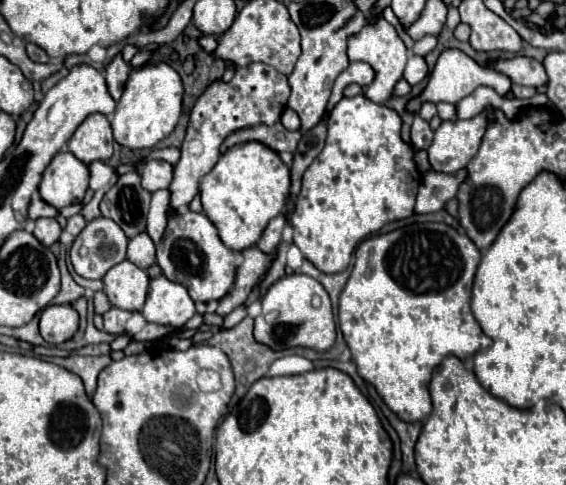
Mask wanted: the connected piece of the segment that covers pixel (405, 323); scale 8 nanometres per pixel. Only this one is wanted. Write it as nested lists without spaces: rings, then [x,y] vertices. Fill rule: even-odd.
[[[414,223],[384,235],[374,235],[356,249],[354,269],[340,295],[340,329],[352,351],[358,375],[372,383],[388,409],[406,423],[424,421],[430,415],[432,401],[428,383],[434,367],[440,365],[446,355],[466,359],[490,347],[490,337],[484,335],[470,311],[472,281],[478,263],[478,247],[446,223]]]

